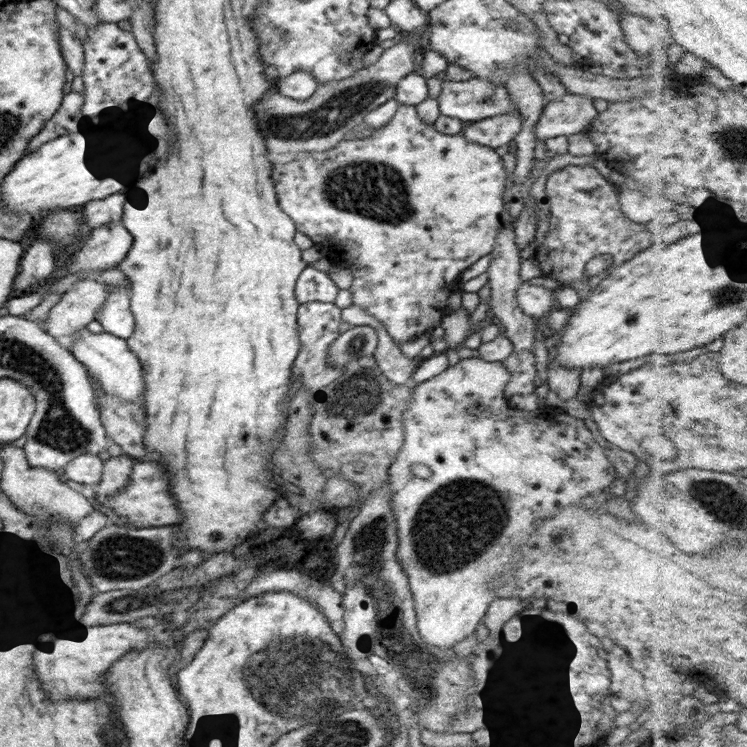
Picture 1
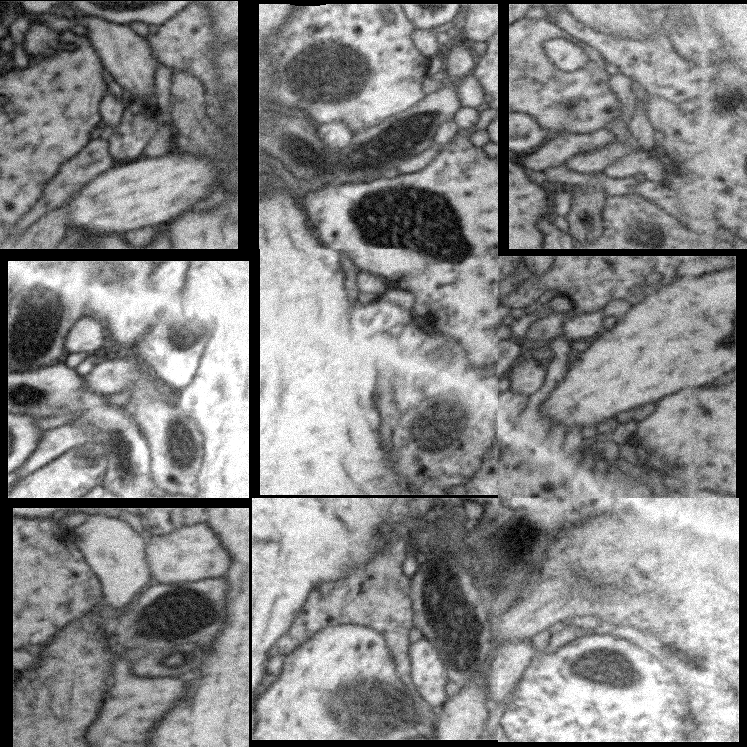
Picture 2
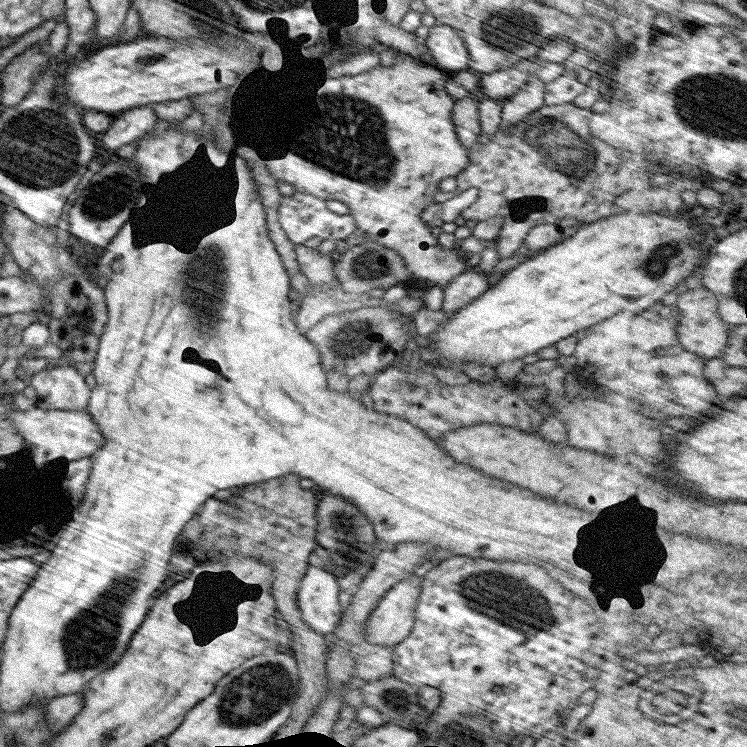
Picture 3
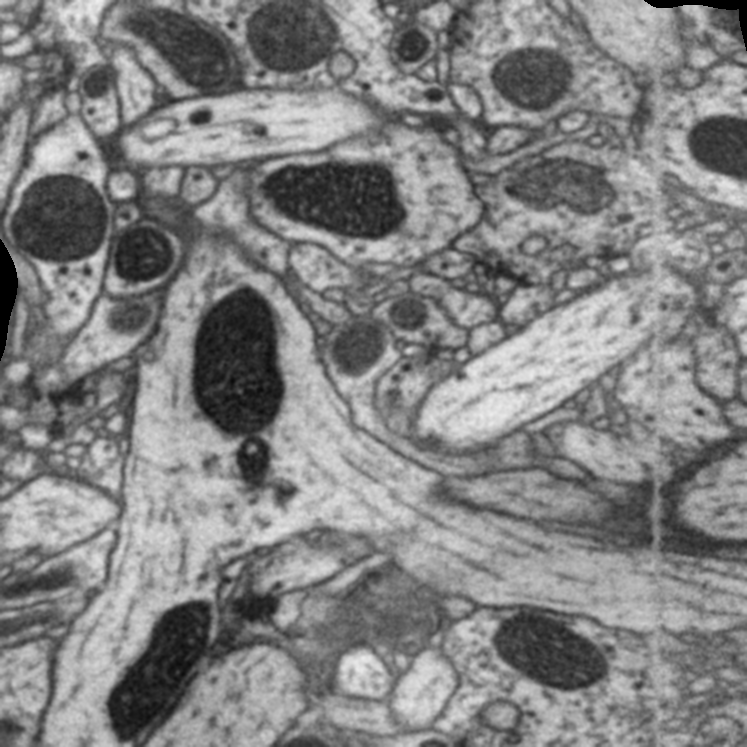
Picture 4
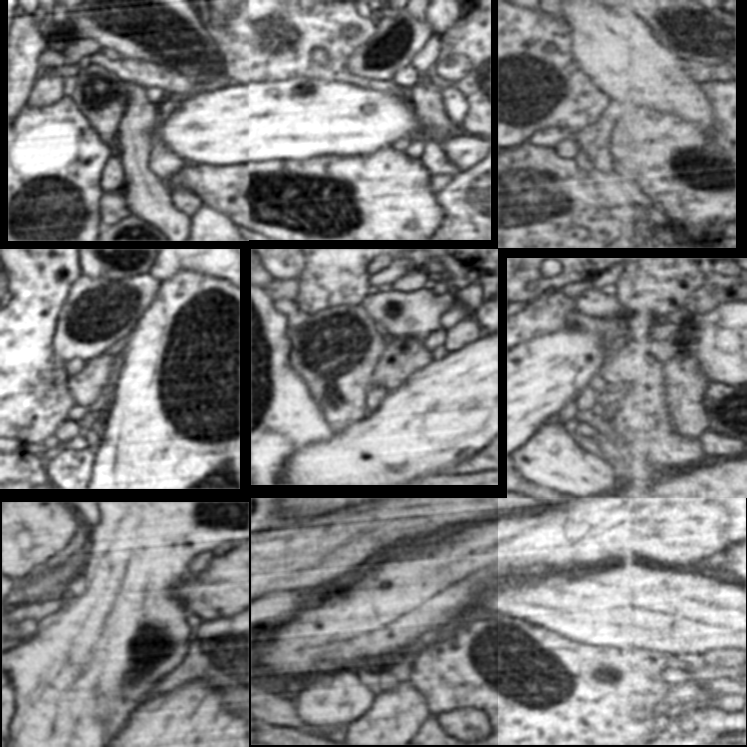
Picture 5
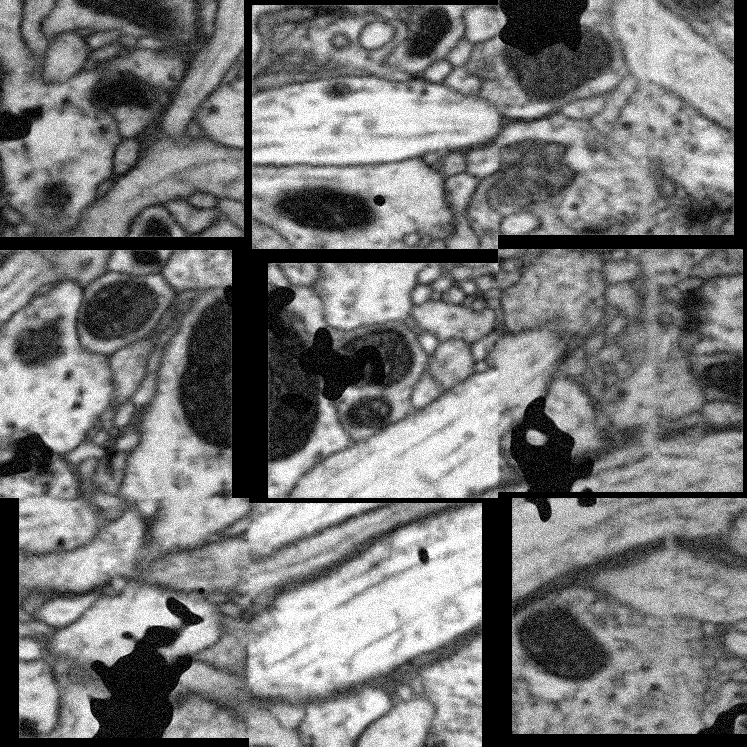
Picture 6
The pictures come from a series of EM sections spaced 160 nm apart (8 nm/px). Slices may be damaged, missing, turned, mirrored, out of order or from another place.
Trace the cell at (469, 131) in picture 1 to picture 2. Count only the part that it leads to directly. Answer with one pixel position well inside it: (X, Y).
(560, 149)

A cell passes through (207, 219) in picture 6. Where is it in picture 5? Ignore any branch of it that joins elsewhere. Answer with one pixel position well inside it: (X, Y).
(147, 197)

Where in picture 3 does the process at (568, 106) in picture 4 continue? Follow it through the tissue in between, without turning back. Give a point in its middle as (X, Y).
(503, 28)

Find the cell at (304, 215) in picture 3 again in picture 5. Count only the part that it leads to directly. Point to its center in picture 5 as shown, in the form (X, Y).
(286, 260)

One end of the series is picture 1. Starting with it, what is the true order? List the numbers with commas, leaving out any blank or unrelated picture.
1, 2, 3, 4, 5, 6

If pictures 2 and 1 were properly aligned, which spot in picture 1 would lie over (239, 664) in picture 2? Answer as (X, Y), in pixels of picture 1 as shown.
(162, 614)

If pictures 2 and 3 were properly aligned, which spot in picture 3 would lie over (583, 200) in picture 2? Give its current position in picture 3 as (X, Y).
(513, 122)

